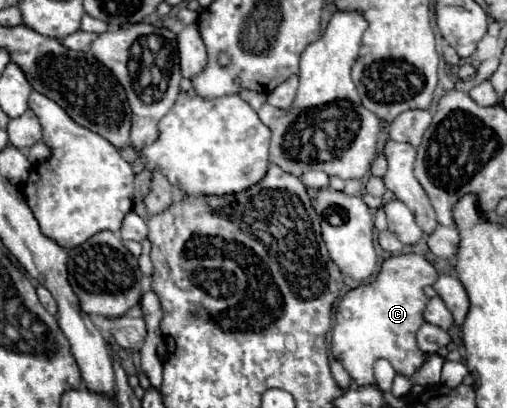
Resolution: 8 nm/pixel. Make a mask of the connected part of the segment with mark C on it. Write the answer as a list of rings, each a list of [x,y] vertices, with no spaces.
[[[418,253],[388,257],[374,283],[350,289],[336,309],[336,325],[332,331],[332,355],[344,365],[350,377],[360,385],[376,383],[374,363],[388,359],[400,375],[412,375],[424,365],[424,353],[416,345],[416,331],[424,323],[422,311],[428,303],[424,287],[438,279],[438,271]]]

